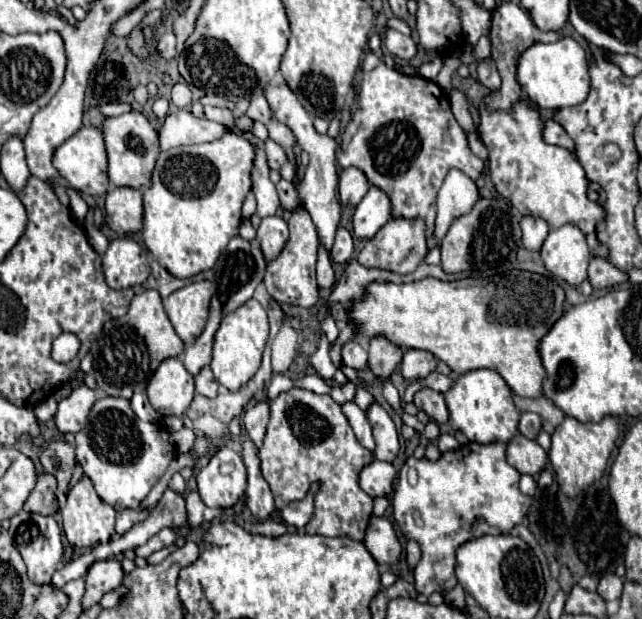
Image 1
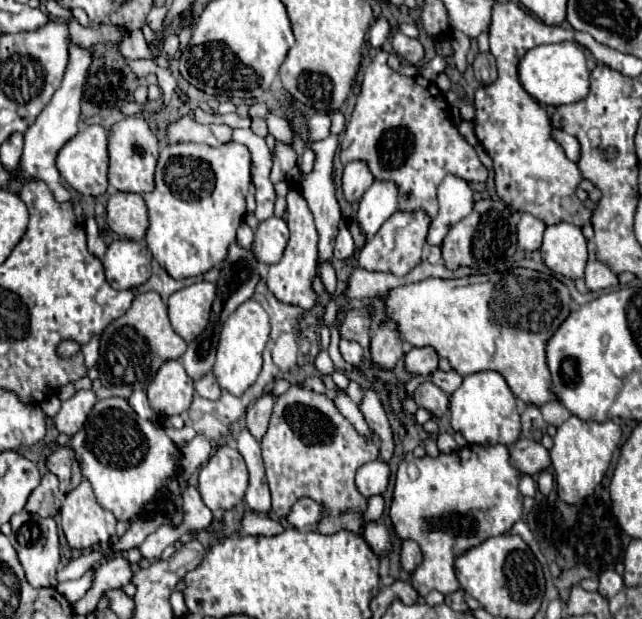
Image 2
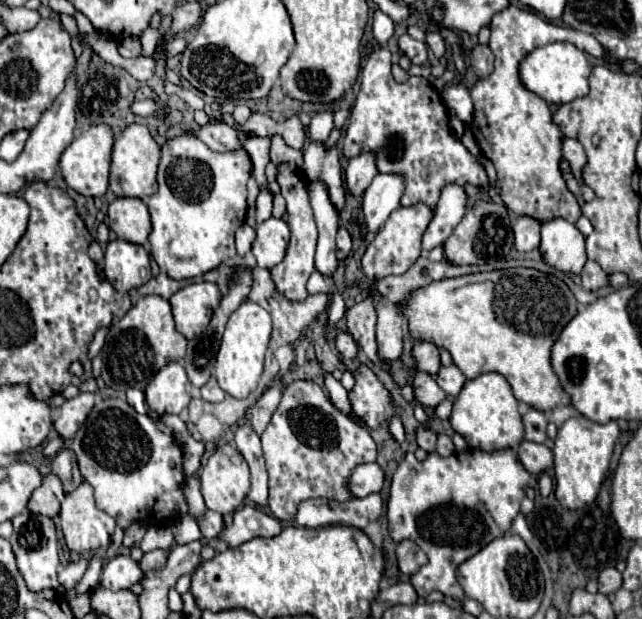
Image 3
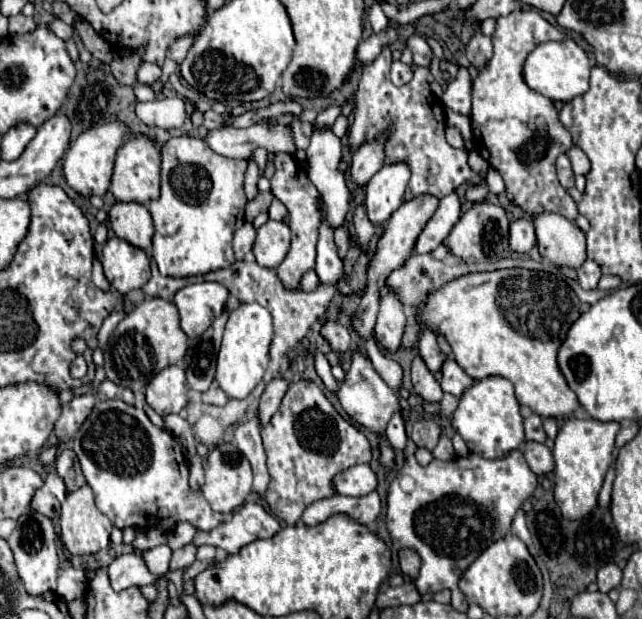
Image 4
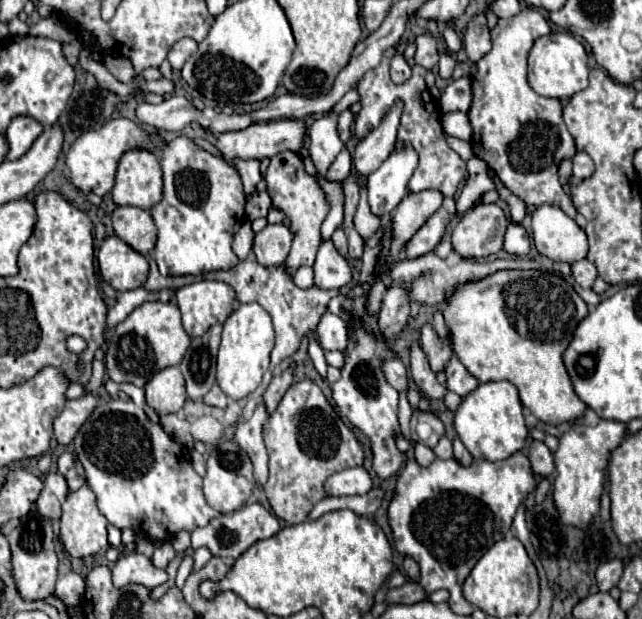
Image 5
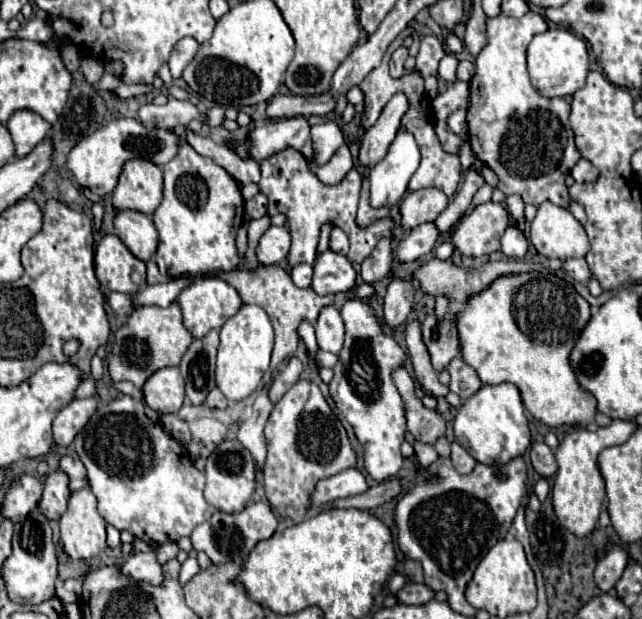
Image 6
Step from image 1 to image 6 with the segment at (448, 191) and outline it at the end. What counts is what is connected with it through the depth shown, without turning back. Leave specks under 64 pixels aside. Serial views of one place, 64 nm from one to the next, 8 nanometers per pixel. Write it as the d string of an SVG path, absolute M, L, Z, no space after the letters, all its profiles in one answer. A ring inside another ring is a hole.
M424 222L418 228L410 230L410 234L406 234L398 244L400 262L414 262L430 254L436 246L438 236L440 232L436 228L436 222Z

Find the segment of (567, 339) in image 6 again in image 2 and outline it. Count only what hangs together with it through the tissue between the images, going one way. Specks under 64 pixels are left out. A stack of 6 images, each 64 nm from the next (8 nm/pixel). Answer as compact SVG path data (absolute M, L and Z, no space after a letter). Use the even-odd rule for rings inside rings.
M512 268L502 274L468 276L460 280L426 278L422 282L392 288L380 300L384 304L384 320L396 320L396 328L400 328L402 340L418 348L432 346L438 356L446 358L460 376L468 376L480 370L496 370L504 376L514 396L526 404L540 406L554 400L554 394L550 392L550 372L546 366L544 348L548 338L570 314L572 298L568 288L552 274L542 274L528 268Z

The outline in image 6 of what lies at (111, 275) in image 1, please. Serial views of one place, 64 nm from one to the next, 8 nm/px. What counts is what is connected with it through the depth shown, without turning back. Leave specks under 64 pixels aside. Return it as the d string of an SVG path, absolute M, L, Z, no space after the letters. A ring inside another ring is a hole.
M104 236L96 246L94 268L108 290L134 294L146 286L146 262L136 258L118 236Z

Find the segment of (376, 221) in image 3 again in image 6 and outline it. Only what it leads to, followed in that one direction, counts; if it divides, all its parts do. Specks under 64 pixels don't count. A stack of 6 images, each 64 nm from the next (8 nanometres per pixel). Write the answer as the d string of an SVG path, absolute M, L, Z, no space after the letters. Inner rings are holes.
M398 130L388 154L368 174L370 206L392 208L408 190L408 180L420 164L420 150L412 134Z

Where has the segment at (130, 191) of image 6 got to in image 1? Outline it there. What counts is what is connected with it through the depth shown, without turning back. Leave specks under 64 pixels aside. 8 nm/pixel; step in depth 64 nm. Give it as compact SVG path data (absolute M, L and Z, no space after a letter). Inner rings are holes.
M130 110L114 118L104 118L102 134L106 142L106 152L108 152L110 182L114 186L132 186L132 188L150 186L150 174L160 154L160 146L158 146L158 132L152 128L148 118L138 110Z

